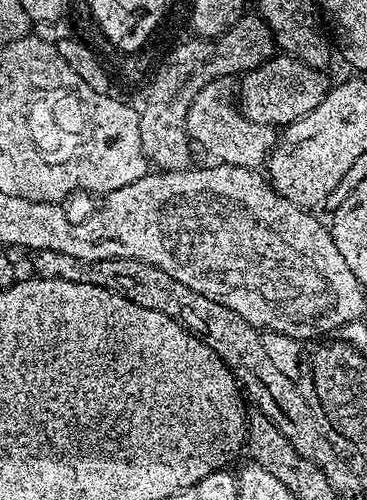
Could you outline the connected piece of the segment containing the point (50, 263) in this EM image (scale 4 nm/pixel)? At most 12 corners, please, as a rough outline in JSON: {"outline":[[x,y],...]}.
{"outline":[[33,257],[37,277],[94,283],[162,311],[235,369],[299,454],[332,471],[313,402],[261,330],[142,259]]}

